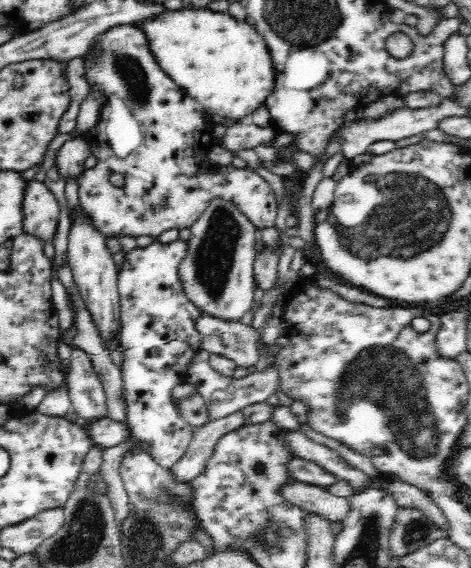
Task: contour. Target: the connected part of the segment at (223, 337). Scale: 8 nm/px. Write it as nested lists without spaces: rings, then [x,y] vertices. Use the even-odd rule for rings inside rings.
[[[210,315],[200,316],[195,328],[202,335],[203,351],[231,359],[238,367],[256,365],[260,357],[257,350],[260,335],[256,328]]]

